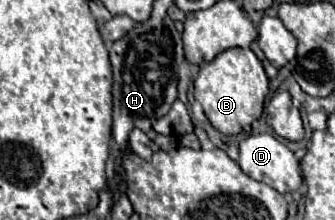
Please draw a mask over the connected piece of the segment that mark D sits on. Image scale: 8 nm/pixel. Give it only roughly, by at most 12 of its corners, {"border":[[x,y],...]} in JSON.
{"border":[[268,133],[240,141],[238,165],[278,193],[294,193],[302,171]]}

